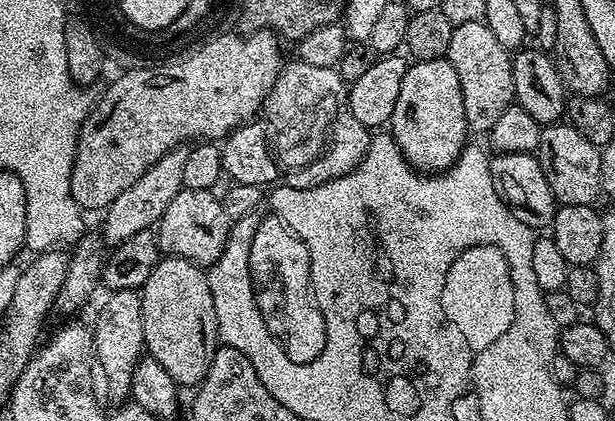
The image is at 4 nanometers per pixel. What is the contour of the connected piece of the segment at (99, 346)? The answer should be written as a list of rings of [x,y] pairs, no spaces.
[[[137,290],[110,291],[106,304],[98,311],[98,320],[92,323],[94,333],[94,358],[100,368],[100,375],[106,378],[106,387],[114,399],[125,400],[130,395],[132,377],[139,359],[143,358],[144,313],[142,297]]]

